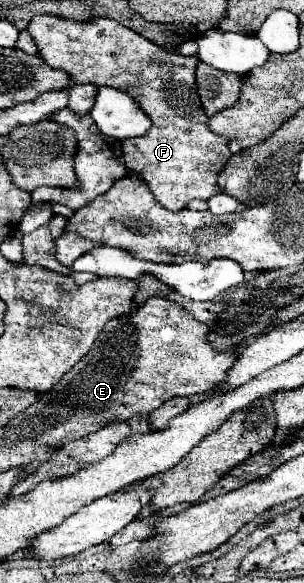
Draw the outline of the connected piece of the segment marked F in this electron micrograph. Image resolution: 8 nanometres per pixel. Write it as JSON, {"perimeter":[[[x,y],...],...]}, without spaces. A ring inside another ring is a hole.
{"perimeter":[[[36,16],[28,32],[42,60],[52,68],[68,72],[74,84],[126,88],[150,116],[150,130],[136,140],[122,140],[122,152],[126,166],[146,180],[162,206],[182,210],[194,198],[208,200],[222,192],[216,178],[232,154],[224,136],[208,128],[208,116],[196,92],[198,56],[168,52],[108,18],[74,22],[56,16]]]}

